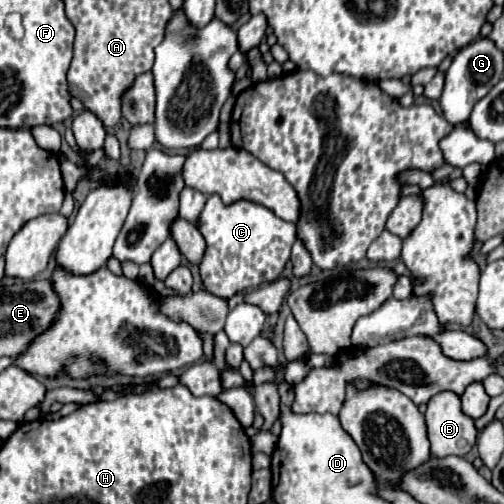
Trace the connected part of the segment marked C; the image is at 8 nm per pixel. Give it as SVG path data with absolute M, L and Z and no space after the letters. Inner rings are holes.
M219 195L207 197L207 203L197 219L197 229L207 245L199 263L203 287L223 299L231 299L239 291L275 281L285 269L291 247L297 239L297 225L277 217L271 209L249 199L225 205Z

